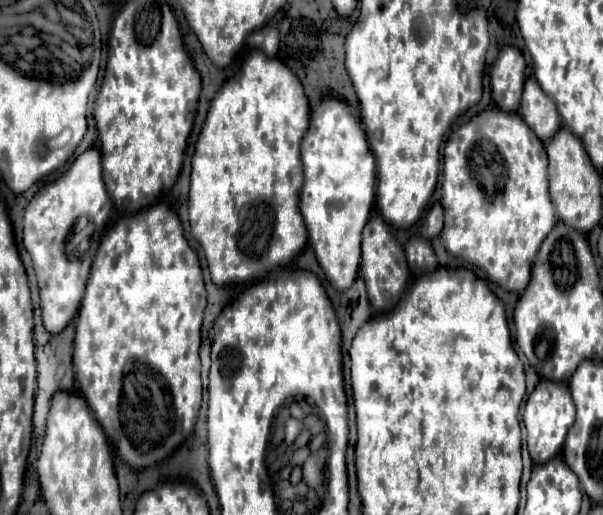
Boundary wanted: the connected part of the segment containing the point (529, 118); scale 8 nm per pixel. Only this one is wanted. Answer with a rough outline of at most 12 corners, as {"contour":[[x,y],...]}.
{"contour":[[526,80],[518,112],[542,142],[562,124],[552,98]]}

